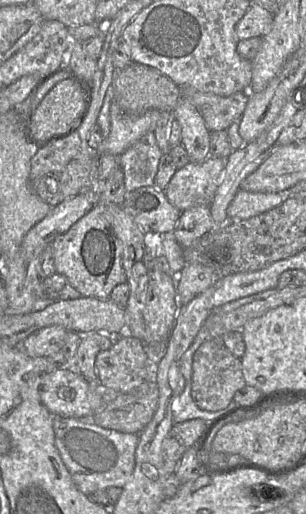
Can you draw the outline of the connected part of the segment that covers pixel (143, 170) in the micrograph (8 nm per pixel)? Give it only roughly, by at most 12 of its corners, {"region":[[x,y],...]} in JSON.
{"region":[[148,132],[119,156],[127,193],[155,185],[163,155]]}

